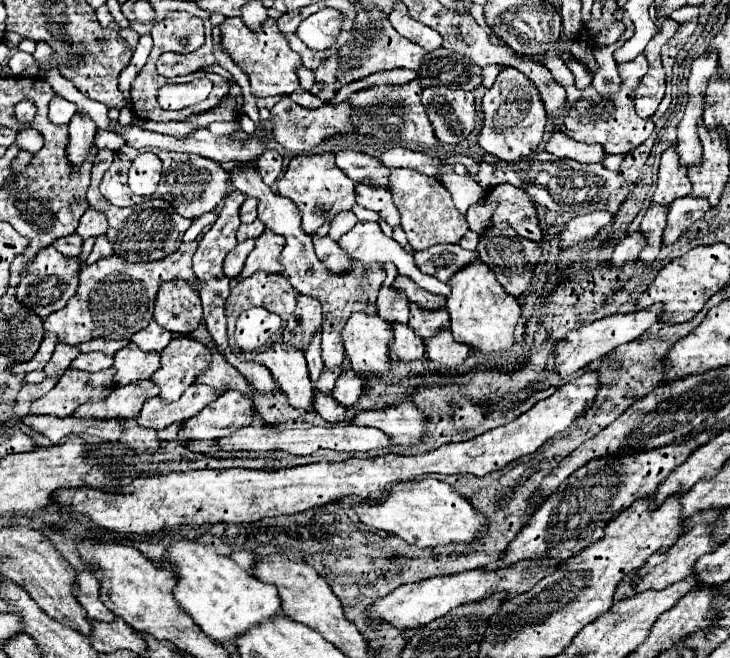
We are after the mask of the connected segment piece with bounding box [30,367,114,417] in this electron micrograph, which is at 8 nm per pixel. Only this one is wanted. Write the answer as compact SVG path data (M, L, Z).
M70 367L58 379L58 383L48 395L36 399L30 405L30 413L68 417L82 403L94 403L106 399L114 389L112 375L114 375L112 367L96 373L84 373Z

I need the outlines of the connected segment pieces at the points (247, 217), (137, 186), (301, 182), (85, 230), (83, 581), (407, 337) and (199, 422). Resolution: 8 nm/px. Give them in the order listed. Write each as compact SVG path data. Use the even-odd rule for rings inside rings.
M246 199L240 207L240 221L252 223L256 219L256 199Z
M134 159L132 167L130 167L130 173L128 173L128 181L130 181L130 189L132 193L136 195L152 195L158 187L158 181L160 181L160 171L162 163L160 159Z
M332 153L292 157L284 177L278 179L278 193L296 203L302 215L302 229L308 235L314 235L318 227L326 221L330 223L340 211L350 211L354 207L354 183L336 167Z
M88 207L84 211L84 215L80 217L80 225L76 229L76 235L80 235L82 239L90 239L90 237L98 237L98 235L104 235L108 229L106 225L106 217L104 213Z
M90 571L78 573L78 585L80 585L78 601L86 609L90 619L96 619L96 621L116 619L116 615L110 609L106 609L106 605L100 599L100 581L94 577L94 573Z
M396 323L396 325L392 325L392 329L394 329L394 341L390 345L390 353L398 361L410 363L410 361L424 359L426 345L424 345L424 341L408 325Z
M226 391L204 411L180 425L180 433L188 433L188 441L208 441L232 435L236 429L250 425L250 403L240 391Z

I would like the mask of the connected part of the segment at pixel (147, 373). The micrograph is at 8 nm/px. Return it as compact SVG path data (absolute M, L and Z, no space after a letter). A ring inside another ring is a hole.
M128 343L124 349L120 349L114 355L114 365L116 369L116 385L128 385L134 381L150 379L152 373L160 367L160 353L144 353L138 349L136 343Z

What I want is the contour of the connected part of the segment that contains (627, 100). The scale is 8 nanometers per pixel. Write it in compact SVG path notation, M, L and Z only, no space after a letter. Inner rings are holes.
M643 53L632 61L619 64L618 69L620 69L621 87L614 97L608 97L608 103L590 103L590 105L588 103L578 103L578 105L568 109L568 115L564 117L564 123L560 125L560 129L566 135L570 135L572 139L584 141L588 145L600 143L608 153L628 153L634 147L638 147L640 143L644 143L648 139L648 135L652 133L652 129L656 125L656 119L659 119L667 111L672 100L672 79L670 79L670 83L666 83L665 96L655 114L648 119L640 119L634 113L634 89L644 76Z

